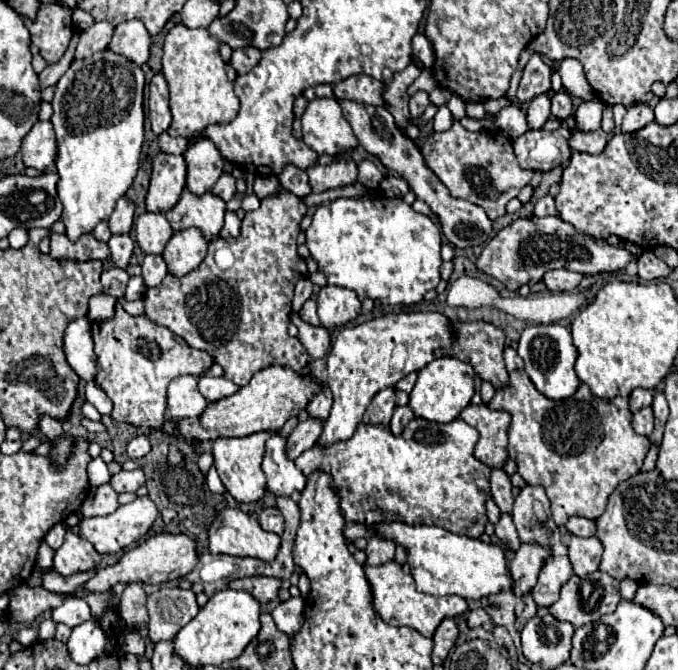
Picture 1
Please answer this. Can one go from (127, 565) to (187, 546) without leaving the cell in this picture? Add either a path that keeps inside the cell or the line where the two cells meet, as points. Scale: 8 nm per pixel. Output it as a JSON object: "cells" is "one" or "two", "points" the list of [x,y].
{"cells":"one","points":[[185,543]]}

